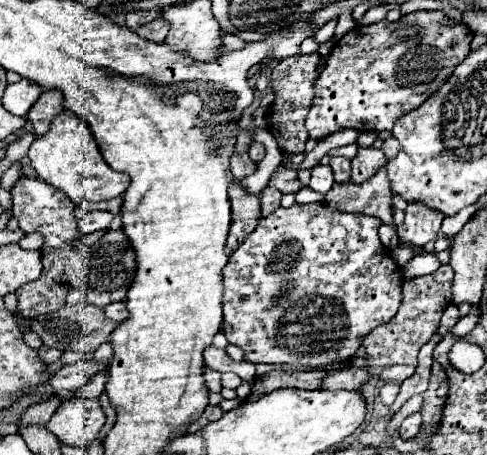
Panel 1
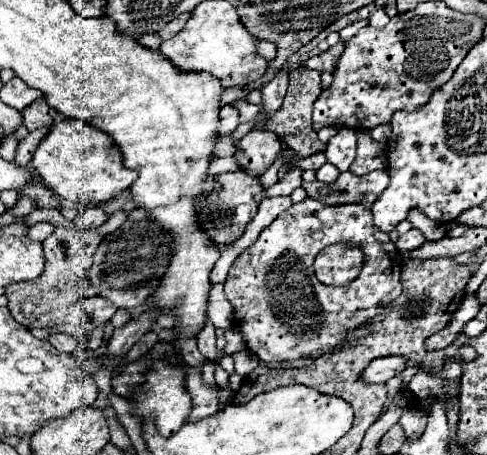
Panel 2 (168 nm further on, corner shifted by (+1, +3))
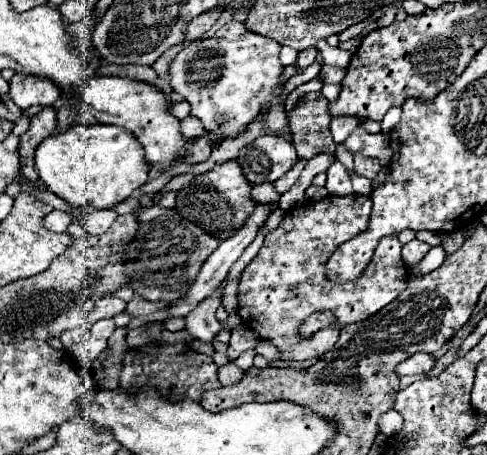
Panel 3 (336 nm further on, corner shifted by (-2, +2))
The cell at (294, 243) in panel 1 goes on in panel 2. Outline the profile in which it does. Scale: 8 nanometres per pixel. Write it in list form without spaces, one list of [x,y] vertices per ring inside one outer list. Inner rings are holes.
[[[307,197],[283,211],[271,225],[261,231],[259,239],[237,257],[225,281],[225,295],[235,309],[233,325],[241,331],[245,347],[261,361],[271,363],[291,359],[317,359],[343,345],[351,331],[383,315],[383,309],[401,295],[399,273],[401,265],[397,265],[397,249],[389,241],[389,235],[375,227],[373,213],[369,209],[357,205],[323,205]],[[333,243],[351,243],[365,253],[365,263],[359,277],[345,287],[325,287],[325,283],[321,283],[313,271],[317,253]]]

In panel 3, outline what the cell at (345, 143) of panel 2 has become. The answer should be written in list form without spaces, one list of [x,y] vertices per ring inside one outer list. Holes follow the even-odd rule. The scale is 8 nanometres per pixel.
[[[358,126],[353,133],[344,142],[346,148],[350,148],[350,152],[362,152],[366,156],[378,158],[381,165],[388,165],[392,158],[392,149],[389,145],[389,134],[382,132],[371,134],[361,126]]]

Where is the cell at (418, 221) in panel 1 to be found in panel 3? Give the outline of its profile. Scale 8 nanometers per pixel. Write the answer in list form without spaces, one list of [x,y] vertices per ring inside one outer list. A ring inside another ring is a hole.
[[[412,240],[412,242],[408,242],[408,244],[404,244],[404,250],[402,250],[402,258],[404,258],[404,262],[406,262],[406,266],[414,266],[414,264],[418,264],[424,256],[426,256],[426,252],[430,250],[430,246],[426,244],[426,242],[420,242],[420,240]]]

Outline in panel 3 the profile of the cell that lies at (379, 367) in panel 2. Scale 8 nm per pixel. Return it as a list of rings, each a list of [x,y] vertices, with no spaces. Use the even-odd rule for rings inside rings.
[[[420,352],[408,360],[404,360],[402,364],[398,364],[398,376],[406,376],[406,374],[428,374],[430,370],[434,370],[436,366],[436,358],[432,354]]]

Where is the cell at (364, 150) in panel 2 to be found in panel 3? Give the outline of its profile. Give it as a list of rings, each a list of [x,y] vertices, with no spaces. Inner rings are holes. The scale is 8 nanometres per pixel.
[[[356,154],[354,156],[354,172],[364,178],[376,178],[376,174],[380,172],[380,162],[376,158]]]

